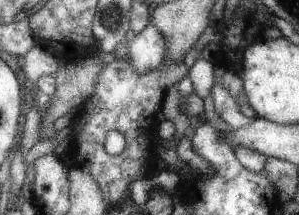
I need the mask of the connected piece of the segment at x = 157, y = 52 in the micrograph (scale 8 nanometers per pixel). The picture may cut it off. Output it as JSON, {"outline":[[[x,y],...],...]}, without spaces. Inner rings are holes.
{"outline":[[[153,23],[147,24],[126,44],[127,61],[137,75],[145,75],[159,67],[165,51],[165,39]]]}

